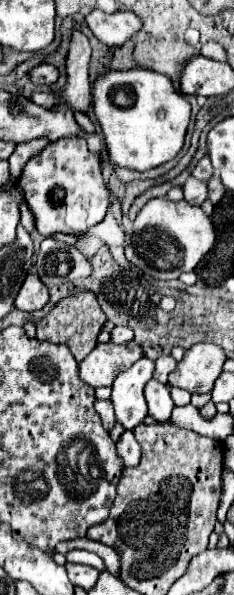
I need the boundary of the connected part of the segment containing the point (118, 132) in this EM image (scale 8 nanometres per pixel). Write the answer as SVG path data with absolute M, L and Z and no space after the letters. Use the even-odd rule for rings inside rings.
M132 68L126 72L112 70L106 76L98 76L98 80L94 82L94 112L98 122L102 124L110 160L116 166L134 168L140 172L172 160L184 146L184 136L190 122L190 102L186 100L186 96L174 88L168 76L152 72L150 68Z

